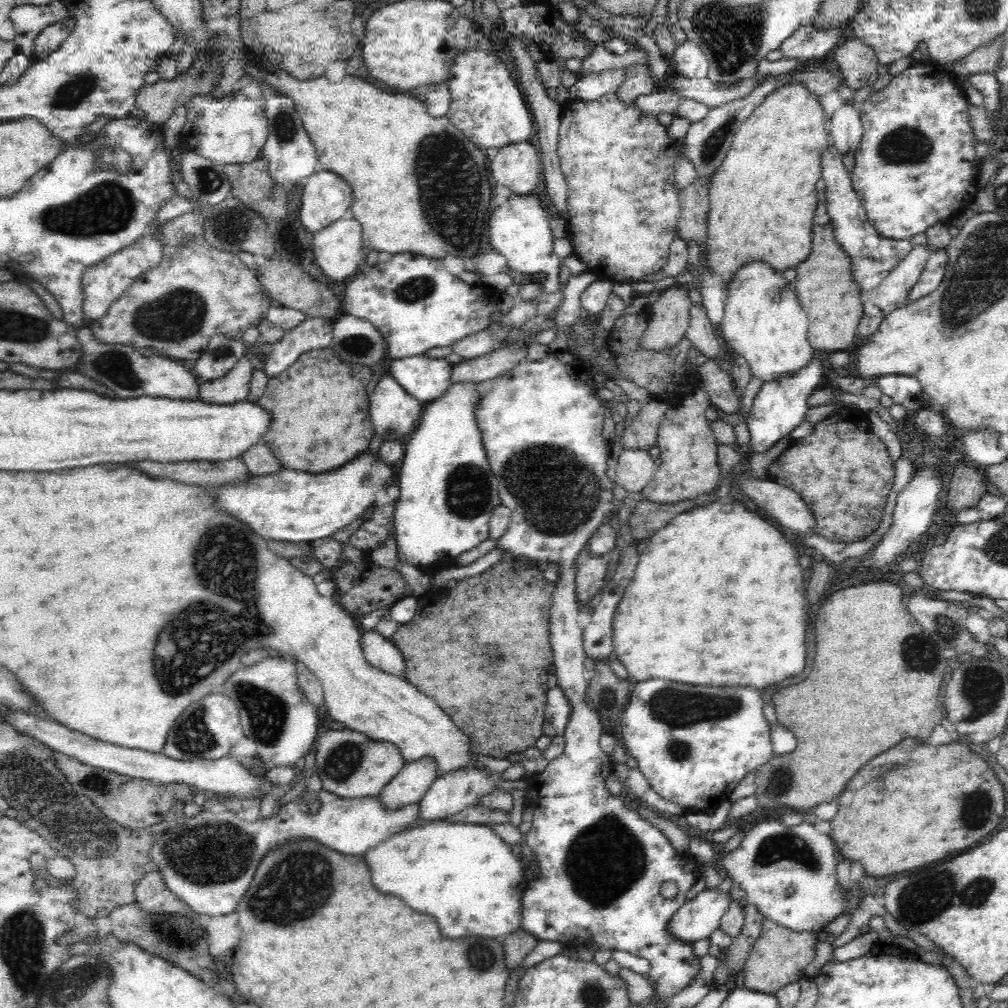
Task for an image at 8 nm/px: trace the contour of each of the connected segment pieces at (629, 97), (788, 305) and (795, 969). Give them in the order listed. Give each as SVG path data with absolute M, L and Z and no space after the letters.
M636 64L626 67L624 82L620 84L617 91L620 99L634 103L640 96L655 93L658 89L658 85L654 82L654 78L652 78L649 65Z
M750 260L725 284L725 294L722 336L735 353L748 361L752 377L765 382L781 379L809 362L813 349L808 341L808 315L800 305L795 282L789 282L783 272L775 272L764 260Z
M765 918L761 933L755 940L743 968L744 988L764 993L775 993L786 984L805 976L805 968L816 958L818 931L792 931Z

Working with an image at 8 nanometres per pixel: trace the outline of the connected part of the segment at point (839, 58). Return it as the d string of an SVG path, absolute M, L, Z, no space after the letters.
M854 34L831 51L828 59L836 62L844 75L845 85L853 91L866 87L870 74L878 72L881 66L874 49L866 46L862 39L855 38Z

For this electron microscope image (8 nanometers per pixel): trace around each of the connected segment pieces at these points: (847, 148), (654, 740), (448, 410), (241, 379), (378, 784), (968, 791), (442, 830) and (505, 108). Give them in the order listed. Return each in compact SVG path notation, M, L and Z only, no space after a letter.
M853 104L842 105L833 112L828 124L831 144L837 149L840 158L859 151L863 138L863 124L858 107Z
M643 680L634 682L630 694L630 702L628 707L623 711L621 720L622 736L626 741L626 750L630 757L638 760L638 770L643 773L643 776L648 780L654 791L663 796L664 800L678 804L684 809L684 814L712 813L716 806L722 800L729 801L729 795L735 790L736 784L744 778L746 772L750 772L756 766L766 764L772 756L772 738L771 725L762 715L763 706L760 702L760 694L754 688L704 688L704 686L694 686L691 684L678 684L678 682L668 682L668 680Z
M458 381L457 383L449 383L448 388L445 390L445 394L440 396L437 400L431 401L424 412L420 415L417 426L413 428L412 432L408 434L404 440L404 460L400 460L397 464L397 478L395 483L400 486L401 495L397 502L395 502L394 510L394 526L395 537L397 542L398 557L404 563L409 563L418 568L424 573L428 573L434 576L432 573L435 569L454 567L456 556L466 552L473 546L478 545L480 542L487 540L488 521L491 512L496 506L501 504L499 499L499 480L494 475L492 467L490 466L490 459L484 449L484 443L482 442L482 432L478 427L478 421L474 416L474 412L478 409L479 402L482 401L484 394L480 393L480 390L476 389L476 383L472 381Z
M245 356L220 379L208 381L200 388L200 400L209 404L234 404L249 396L250 382L255 371Z
M322 729L312 750L316 751L315 773L318 787L343 799L379 796L381 790L407 764L394 744L374 741L361 732L345 729Z
M914 738L902 740L898 746L870 760L839 796L840 810L832 820L832 842L836 842L846 858L856 858L872 876L902 873L902 870L958 854L962 848L970 848L986 838L1002 822L1007 809L1006 793L987 760L962 741L926 746L926 742Z
M438 819L435 821L421 822L418 827L402 831L394 836L390 836L388 840L384 840L382 844L378 844L376 848L370 848L364 855L364 859L370 866L372 880L374 886L382 892L390 892L394 896L400 896L410 908L418 910L418 912L426 912L432 914L438 920L440 932L448 938L465 937L468 935L490 936L490 938L503 938L505 935L514 932L522 926L522 896L527 887L528 878L525 875L526 868L522 865L518 851L510 844L504 841L502 837L494 833L492 827L488 823L466 823L464 821L452 821L450 819Z
M467 49L466 52L460 52L455 64L450 68L449 80L451 103L447 117L476 146L502 148L511 144L518 144L518 142L528 141L528 138L534 134L530 130L532 120L530 120L530 112L526 110L526 104L522 100L522 94L516 88L516 82L510 78L510 72L506 70L506 66L496 56L486 56L486 52L481 49Z

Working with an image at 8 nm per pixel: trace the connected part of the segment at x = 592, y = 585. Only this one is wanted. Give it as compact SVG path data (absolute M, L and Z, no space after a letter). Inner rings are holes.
M592 555L578 564L575 572L575 591L579 605L600 588L605 572L606 562L602 556Z

